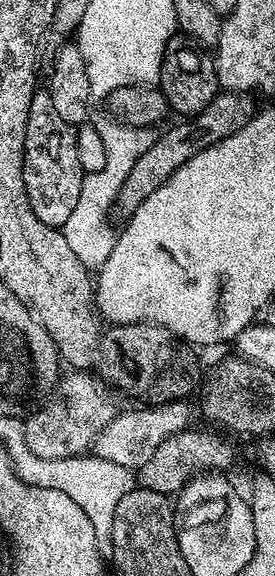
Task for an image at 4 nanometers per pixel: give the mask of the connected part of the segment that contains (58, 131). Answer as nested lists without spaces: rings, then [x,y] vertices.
[[[43,88],[36,89],[31,98],[23,141],[23,179],[29,204],[33,204],[33,212],[37,212],[42,222],[56,228],[66,227],[70,223],[73,208],[77,208],[77,200],[81,200],[85,169],[83,158],[79,155],[79,138],[75,132],[74,125],[61,120],[50,93]]]

